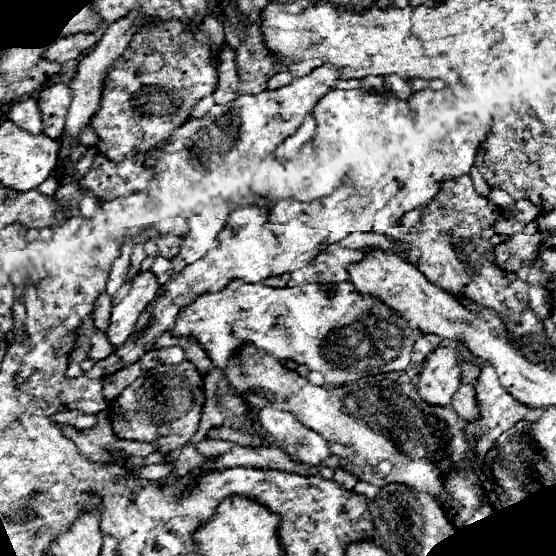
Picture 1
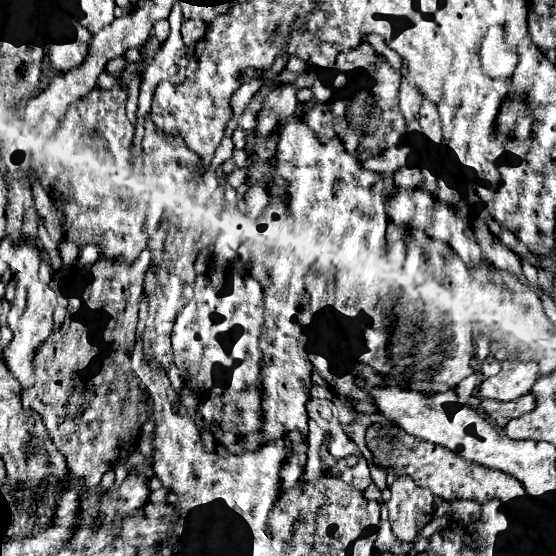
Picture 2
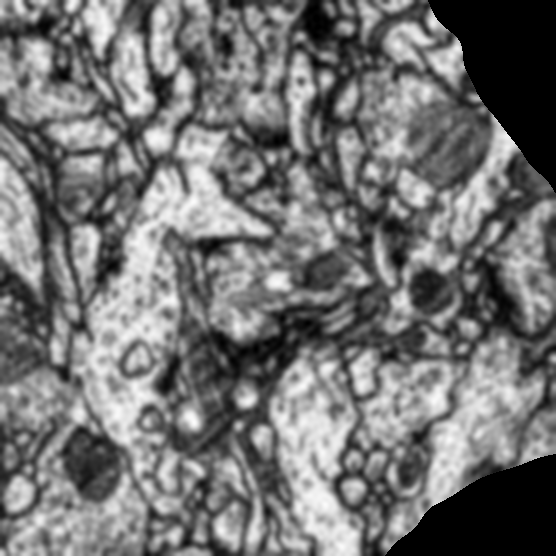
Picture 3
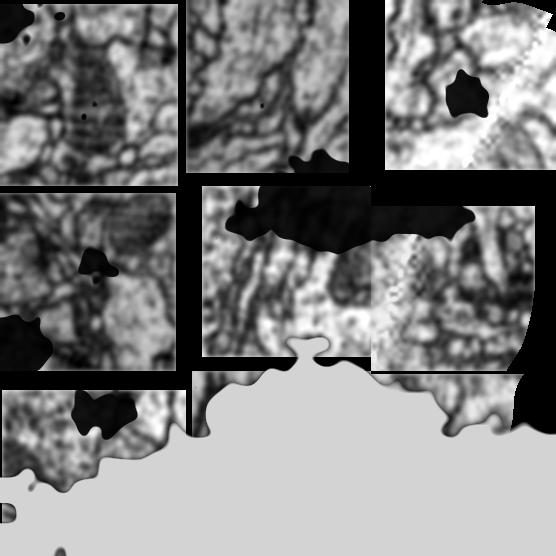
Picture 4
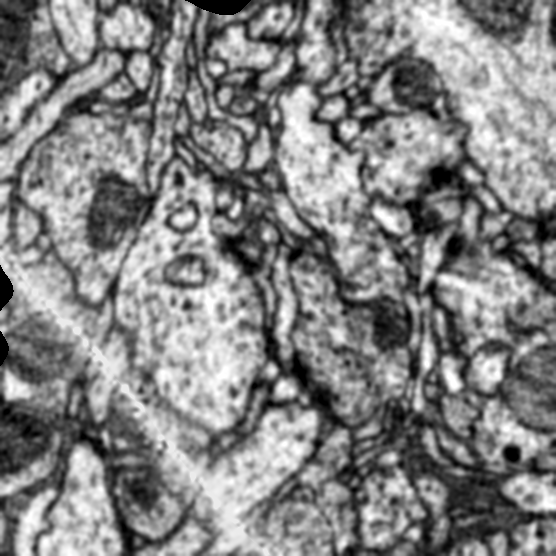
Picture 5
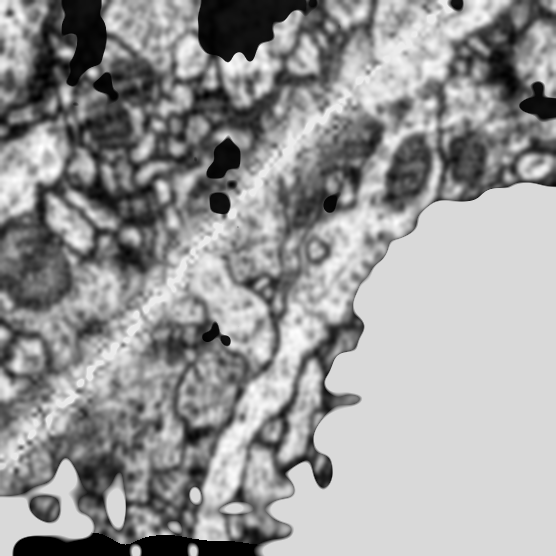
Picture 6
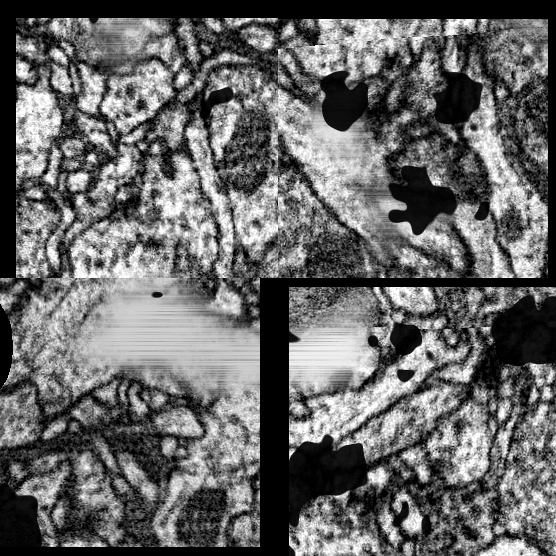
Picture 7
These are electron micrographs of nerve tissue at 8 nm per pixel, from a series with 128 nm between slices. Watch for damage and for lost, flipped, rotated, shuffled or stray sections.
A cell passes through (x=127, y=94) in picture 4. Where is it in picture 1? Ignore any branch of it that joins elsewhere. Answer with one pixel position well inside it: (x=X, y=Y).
(x=163, y=408)

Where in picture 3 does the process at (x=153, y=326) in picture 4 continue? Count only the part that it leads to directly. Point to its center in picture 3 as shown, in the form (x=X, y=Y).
(x=193, y=202)

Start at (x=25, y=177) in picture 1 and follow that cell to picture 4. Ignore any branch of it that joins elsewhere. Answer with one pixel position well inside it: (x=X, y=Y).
(x=495, y=39)

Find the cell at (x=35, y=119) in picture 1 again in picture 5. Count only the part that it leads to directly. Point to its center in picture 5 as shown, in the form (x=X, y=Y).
(x=139, y=68)

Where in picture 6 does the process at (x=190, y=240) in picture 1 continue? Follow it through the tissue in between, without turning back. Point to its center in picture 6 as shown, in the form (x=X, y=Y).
(x=308, y=61)

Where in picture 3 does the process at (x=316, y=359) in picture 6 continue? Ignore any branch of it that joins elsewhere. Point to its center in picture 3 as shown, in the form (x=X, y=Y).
(x=131, y=79)

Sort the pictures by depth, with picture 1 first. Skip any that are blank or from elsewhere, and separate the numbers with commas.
1, 2, 7, 5, 3, 6, 4

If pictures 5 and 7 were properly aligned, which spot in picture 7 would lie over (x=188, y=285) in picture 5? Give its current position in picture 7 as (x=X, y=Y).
(x=145, y=256)

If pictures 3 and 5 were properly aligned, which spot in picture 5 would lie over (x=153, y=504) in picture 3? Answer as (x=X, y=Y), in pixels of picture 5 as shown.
(x=157, y=159)

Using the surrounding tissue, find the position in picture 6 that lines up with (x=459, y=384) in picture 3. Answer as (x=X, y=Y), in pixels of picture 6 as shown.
(x=112, y=18)

